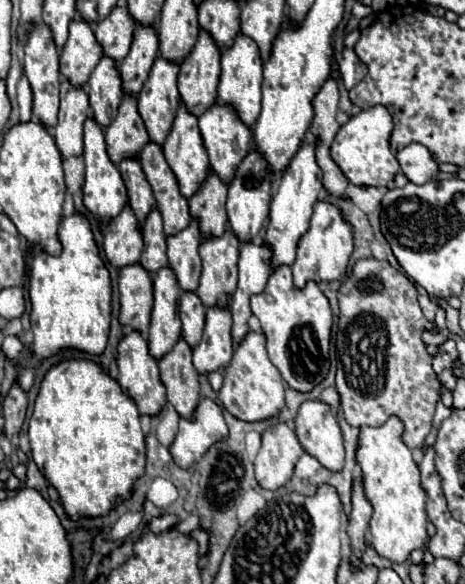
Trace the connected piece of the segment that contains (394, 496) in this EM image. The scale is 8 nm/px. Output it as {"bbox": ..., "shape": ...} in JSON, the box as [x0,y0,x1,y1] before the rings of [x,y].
{"bbox":[357,417,427,563],"shape":[[[393,417],[381,427],[363,427],[357,447],[357,461],[365,477],[365,495],[373,505],[369,523],[371,547],[393,563],[409,559],[413,549],[425,547],[427,515],[425,515],[425,491],[419,485],[419,467],[415,465],[411,451],[401,441],[403,423]]]}

